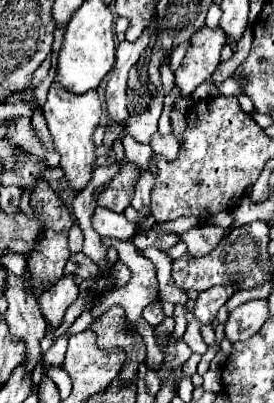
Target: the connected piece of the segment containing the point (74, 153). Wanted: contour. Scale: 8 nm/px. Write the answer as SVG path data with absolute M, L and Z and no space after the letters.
M54 76L42 110L44 110L44 118L46 118L46 124L48 124L52 142L54 142L54 150L62 156L60 166L70 182L70 188L82 190L90 182L92 164L96 160L92 134L94 134L94 130L100 122L100 114L102 114L98 92L90 90L90 94L80 94L80 96L70 94L68 90L62 90L62 86L58 86L58 76Z

